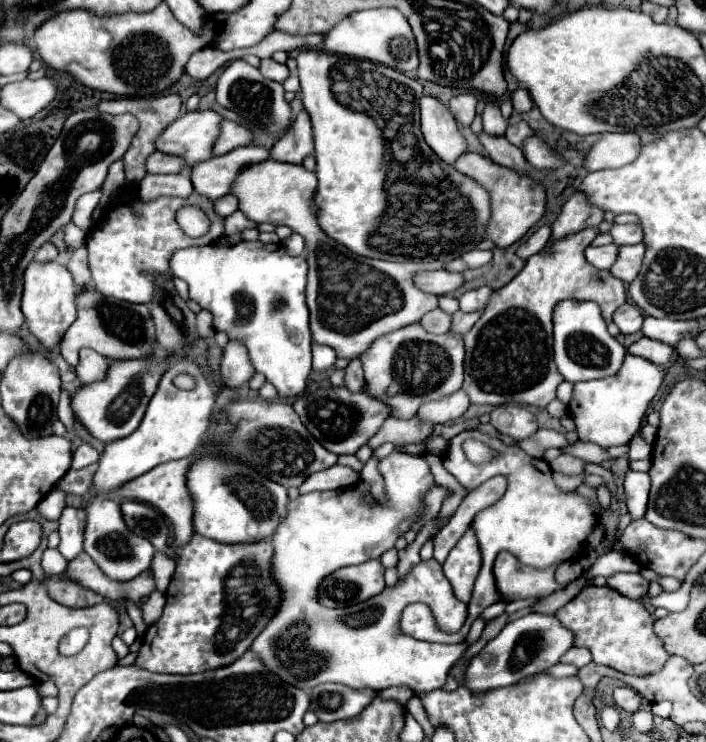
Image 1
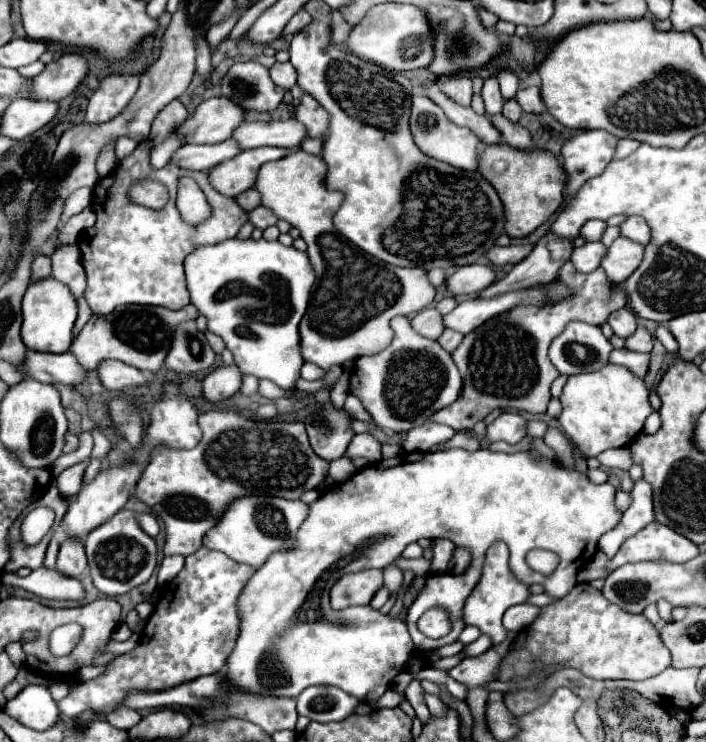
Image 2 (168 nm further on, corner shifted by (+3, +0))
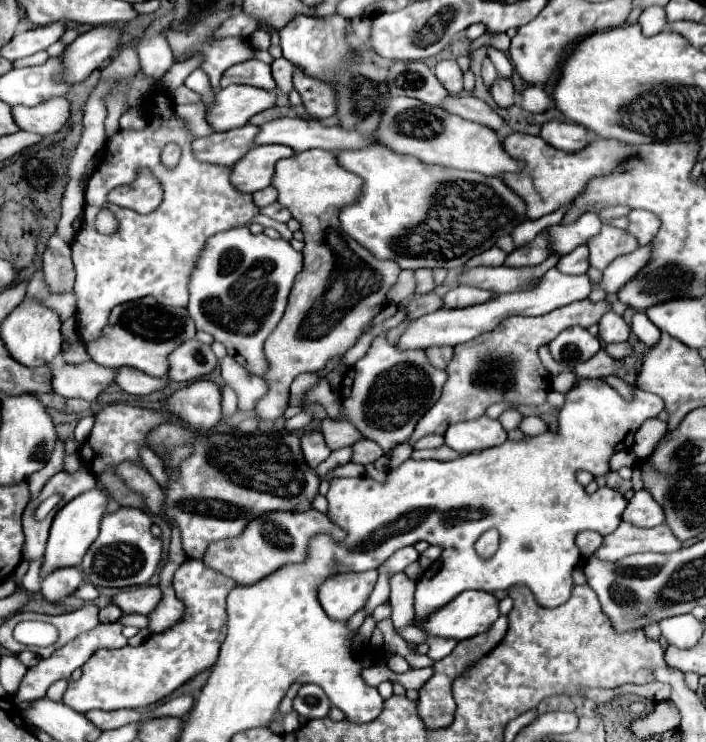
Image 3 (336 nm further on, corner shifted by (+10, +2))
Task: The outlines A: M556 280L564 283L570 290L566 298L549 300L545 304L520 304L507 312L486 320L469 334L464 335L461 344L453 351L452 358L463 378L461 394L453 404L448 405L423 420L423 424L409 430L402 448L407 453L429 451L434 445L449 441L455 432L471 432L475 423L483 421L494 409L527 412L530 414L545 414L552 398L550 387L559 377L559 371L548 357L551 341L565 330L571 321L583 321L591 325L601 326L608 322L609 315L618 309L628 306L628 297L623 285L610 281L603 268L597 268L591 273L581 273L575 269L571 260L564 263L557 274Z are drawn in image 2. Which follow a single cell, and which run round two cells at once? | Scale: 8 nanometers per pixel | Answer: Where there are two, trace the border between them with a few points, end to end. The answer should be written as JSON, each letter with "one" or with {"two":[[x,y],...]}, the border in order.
{"A":{"two":[[430,419],[444,423],[455,431]]}}

